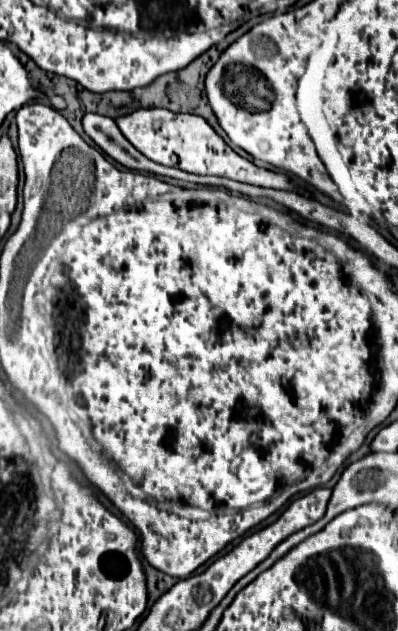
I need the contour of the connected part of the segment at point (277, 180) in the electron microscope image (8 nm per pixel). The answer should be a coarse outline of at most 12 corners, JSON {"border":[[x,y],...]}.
{"border":[[140,108],[116,124],[158,164],[294,190],[236,154],[202,116]]}

